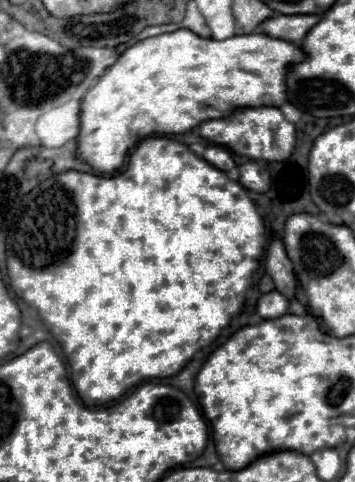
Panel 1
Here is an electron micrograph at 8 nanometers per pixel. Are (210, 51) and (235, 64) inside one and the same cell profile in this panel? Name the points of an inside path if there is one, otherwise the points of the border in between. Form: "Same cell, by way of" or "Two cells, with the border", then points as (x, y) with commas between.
Same cell, by way of (221, 53)

